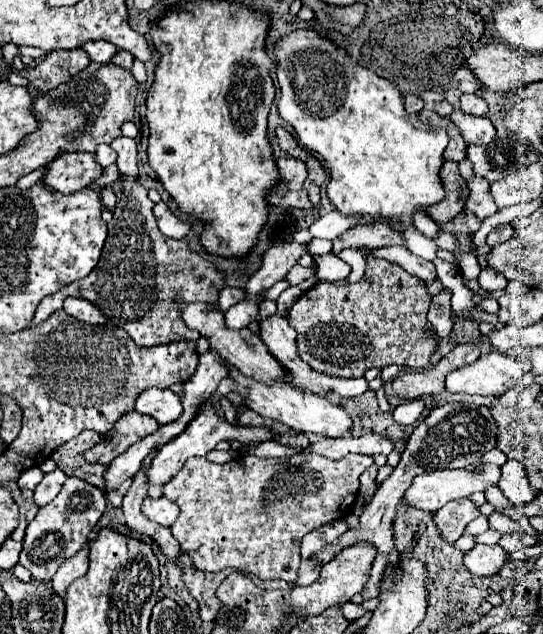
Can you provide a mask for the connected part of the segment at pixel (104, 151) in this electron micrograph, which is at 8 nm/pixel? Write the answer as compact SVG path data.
M101 144L101 146L97 148L97 152L95 152L95 158L97 158L97 162L99 162L103 168L107 168L109 164L115 164L117 154L115 154L107 144Z

